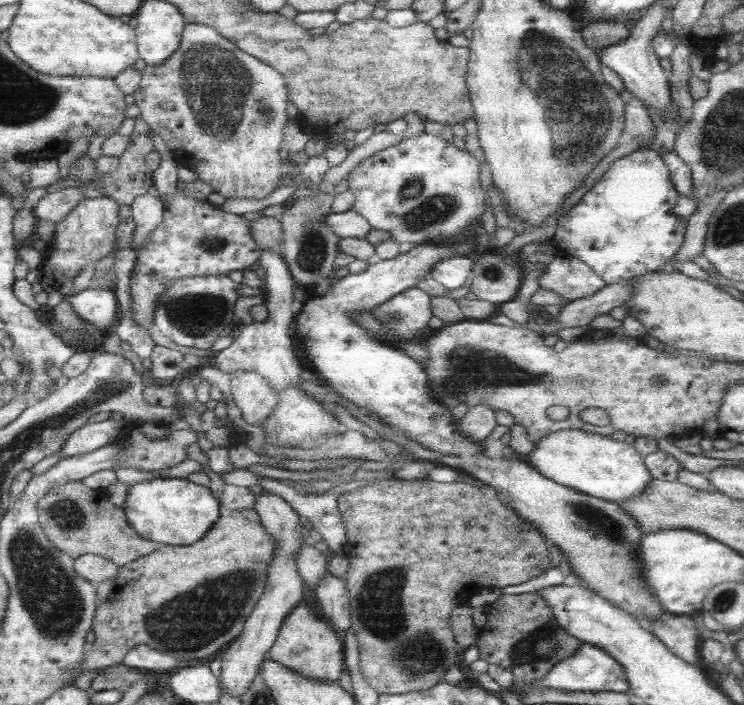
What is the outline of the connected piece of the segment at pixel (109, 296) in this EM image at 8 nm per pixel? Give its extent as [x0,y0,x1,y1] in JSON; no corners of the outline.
[64,288,118,329]

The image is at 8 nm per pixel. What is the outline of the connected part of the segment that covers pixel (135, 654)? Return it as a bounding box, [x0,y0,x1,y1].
[121,645,179,674]

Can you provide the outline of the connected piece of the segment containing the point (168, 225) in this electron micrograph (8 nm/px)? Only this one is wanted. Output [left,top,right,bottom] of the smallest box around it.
[128,131,260,331]

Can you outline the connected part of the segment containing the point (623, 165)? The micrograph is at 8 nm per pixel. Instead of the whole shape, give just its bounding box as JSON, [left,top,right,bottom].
[552,148,686,285]

